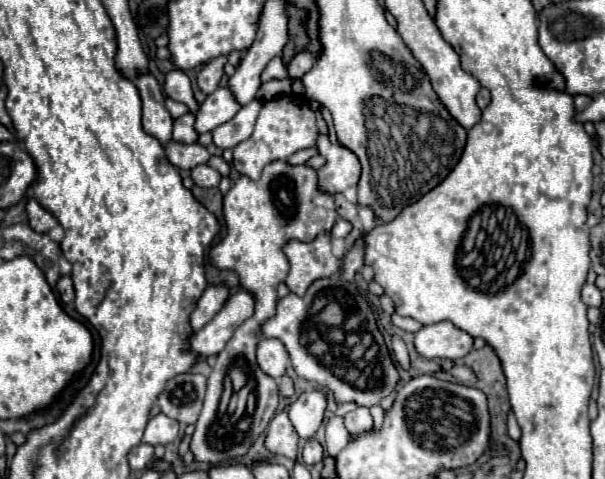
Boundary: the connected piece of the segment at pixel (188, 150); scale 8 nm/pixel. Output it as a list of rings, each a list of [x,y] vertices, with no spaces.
[[[171,140],[165,146],[165,154],[177,170],[191,170],[193,166],[207,164],[207,160],[209,160],[209,152],[205,150],[205,146],[201,146],[197,142],[195,144],[181,144],[181,142]]]

